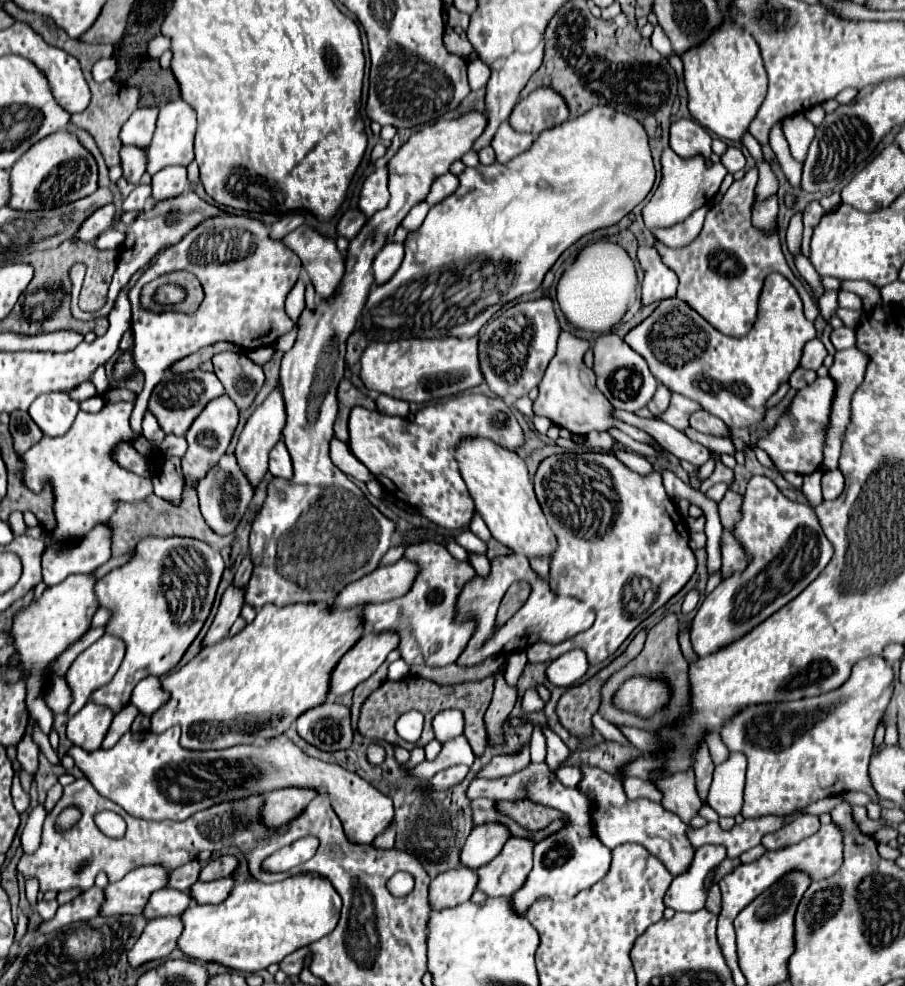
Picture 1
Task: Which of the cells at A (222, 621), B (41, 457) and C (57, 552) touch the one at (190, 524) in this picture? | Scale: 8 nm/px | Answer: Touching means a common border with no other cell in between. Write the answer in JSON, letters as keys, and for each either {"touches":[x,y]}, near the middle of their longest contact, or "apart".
{"A":"apart","B":{"touches":[127,502]},"C":{"touches":[111,537]}}

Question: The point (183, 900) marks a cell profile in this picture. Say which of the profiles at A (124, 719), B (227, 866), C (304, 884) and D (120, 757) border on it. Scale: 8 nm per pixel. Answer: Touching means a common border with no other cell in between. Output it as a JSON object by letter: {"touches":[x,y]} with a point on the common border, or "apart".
{"A":"apart","B":"apart","C":{"touches":[188,908]},"D":"apart"}

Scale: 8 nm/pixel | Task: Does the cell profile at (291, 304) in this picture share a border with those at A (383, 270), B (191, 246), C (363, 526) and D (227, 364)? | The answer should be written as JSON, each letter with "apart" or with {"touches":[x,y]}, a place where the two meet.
{"A":"apart","B":{"touches":[285,300]},"C":{"touches":[300,315]},"D":"apart"}

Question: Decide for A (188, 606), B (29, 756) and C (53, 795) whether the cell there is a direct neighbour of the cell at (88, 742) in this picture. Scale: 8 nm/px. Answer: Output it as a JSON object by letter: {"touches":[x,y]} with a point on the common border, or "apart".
{"A":{"touches":[103,706]},"B":"apart","C":"apart"}

